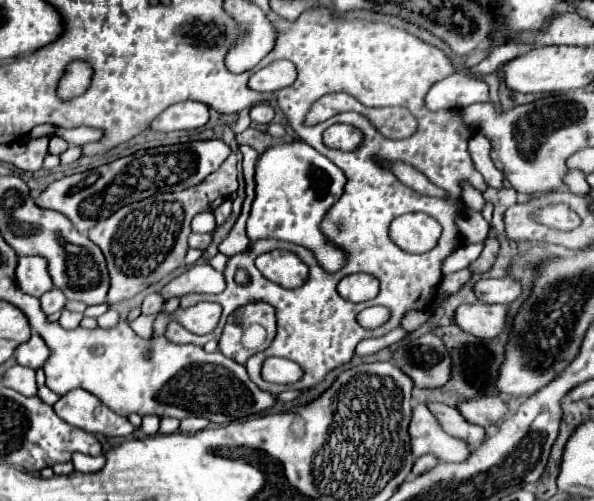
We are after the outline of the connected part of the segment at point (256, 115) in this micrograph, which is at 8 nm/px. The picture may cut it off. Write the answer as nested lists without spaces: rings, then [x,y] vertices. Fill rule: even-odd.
[[[256,104],[250,108],[250,118],[256,124],[270,124],[274,118],[274,108],[270,104]]]

